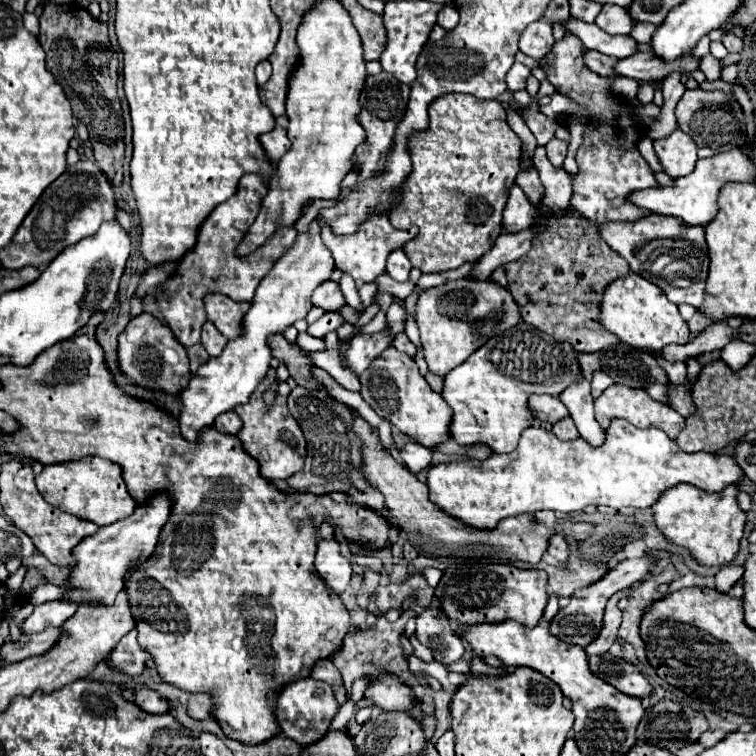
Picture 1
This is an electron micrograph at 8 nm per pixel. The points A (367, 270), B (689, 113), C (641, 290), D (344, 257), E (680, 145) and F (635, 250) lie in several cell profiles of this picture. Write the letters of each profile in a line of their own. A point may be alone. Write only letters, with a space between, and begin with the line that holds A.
A D
B
C
E
F

